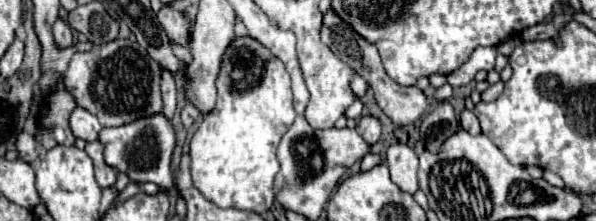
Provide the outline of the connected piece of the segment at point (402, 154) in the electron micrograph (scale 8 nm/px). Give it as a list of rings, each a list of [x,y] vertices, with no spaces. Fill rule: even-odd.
[[[394,144],[388,148],[388,168],[390,168],[390,176],[392,176],[392,182],[408,192],[408,194],[416,194],[419,190],[418,178],[416,178],[416,172],[418,172],[419,160],[418,156],[414,154],[414,150],[406,144]]]

